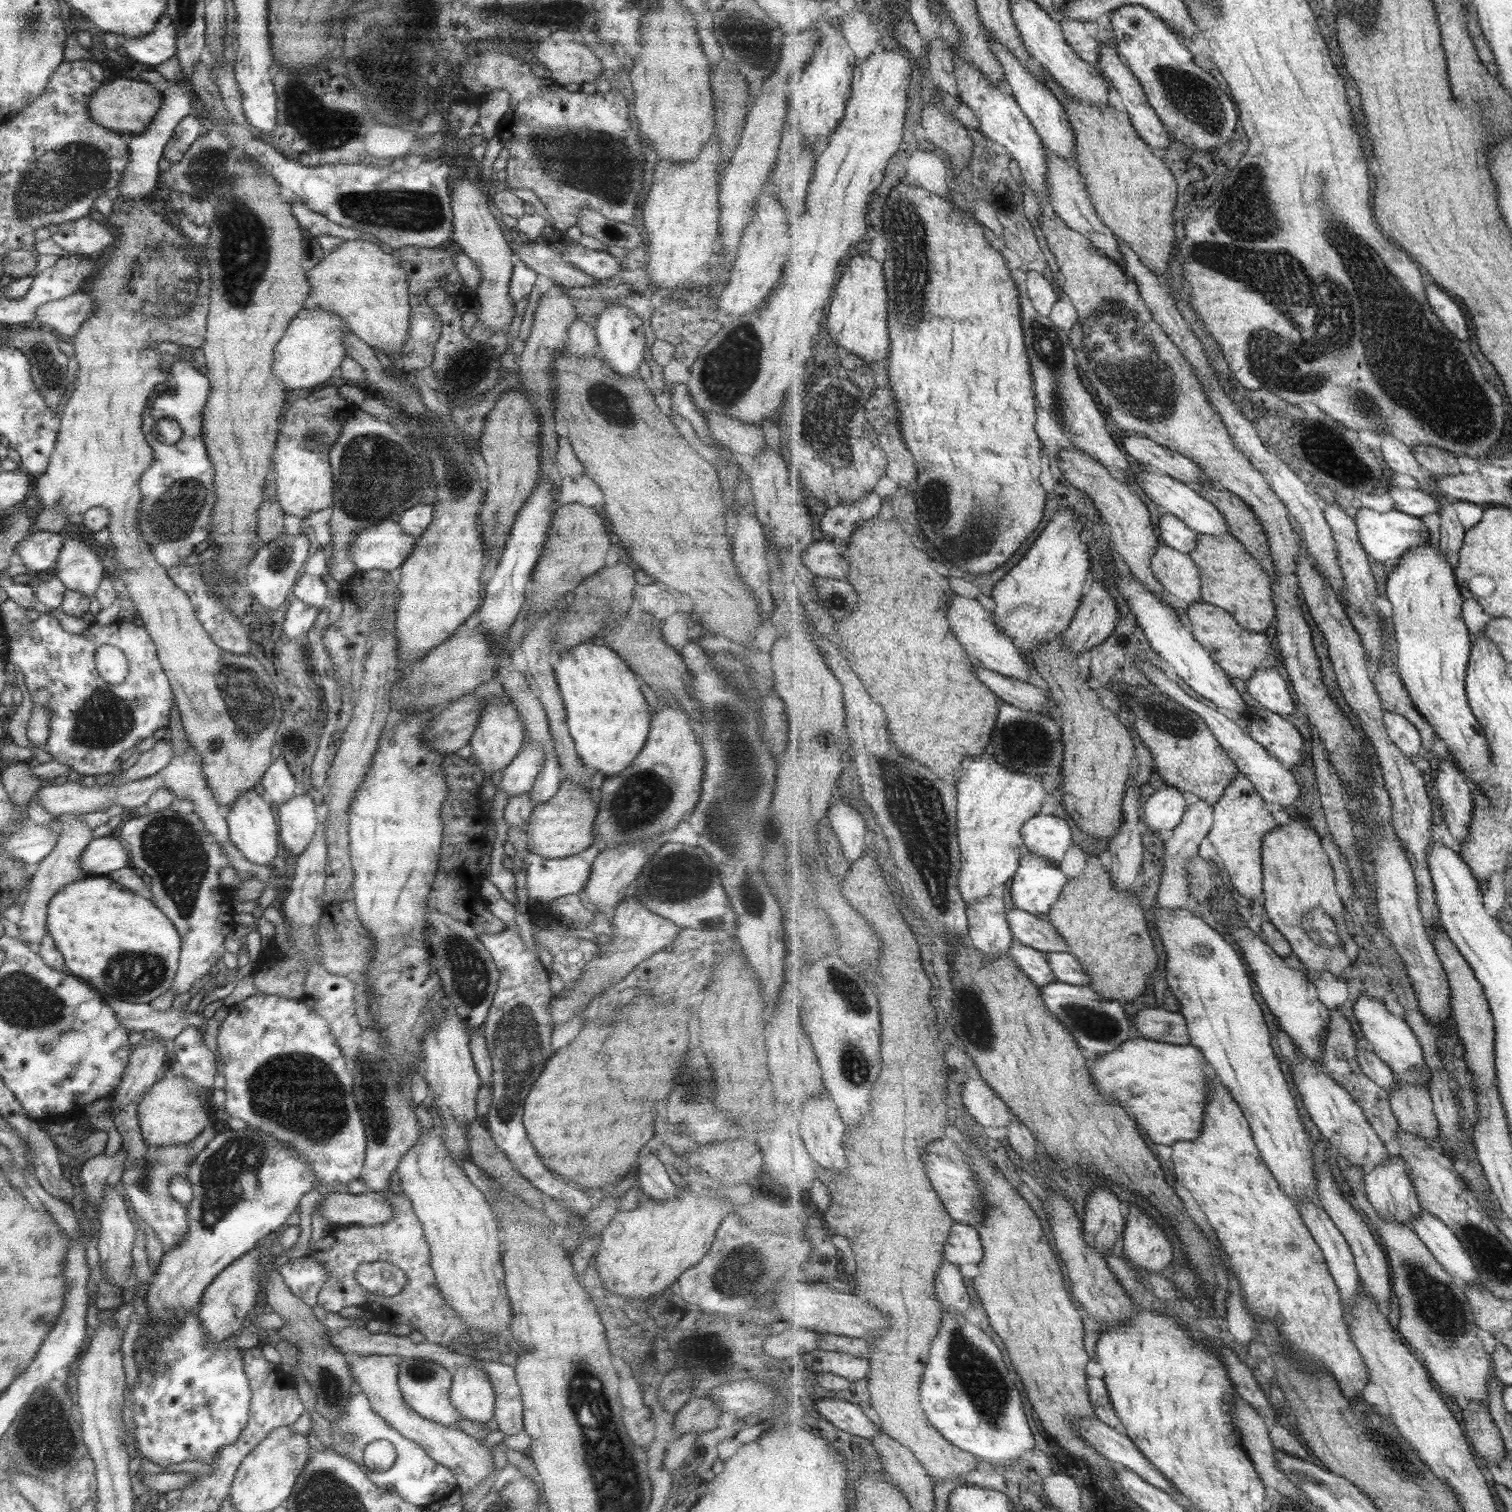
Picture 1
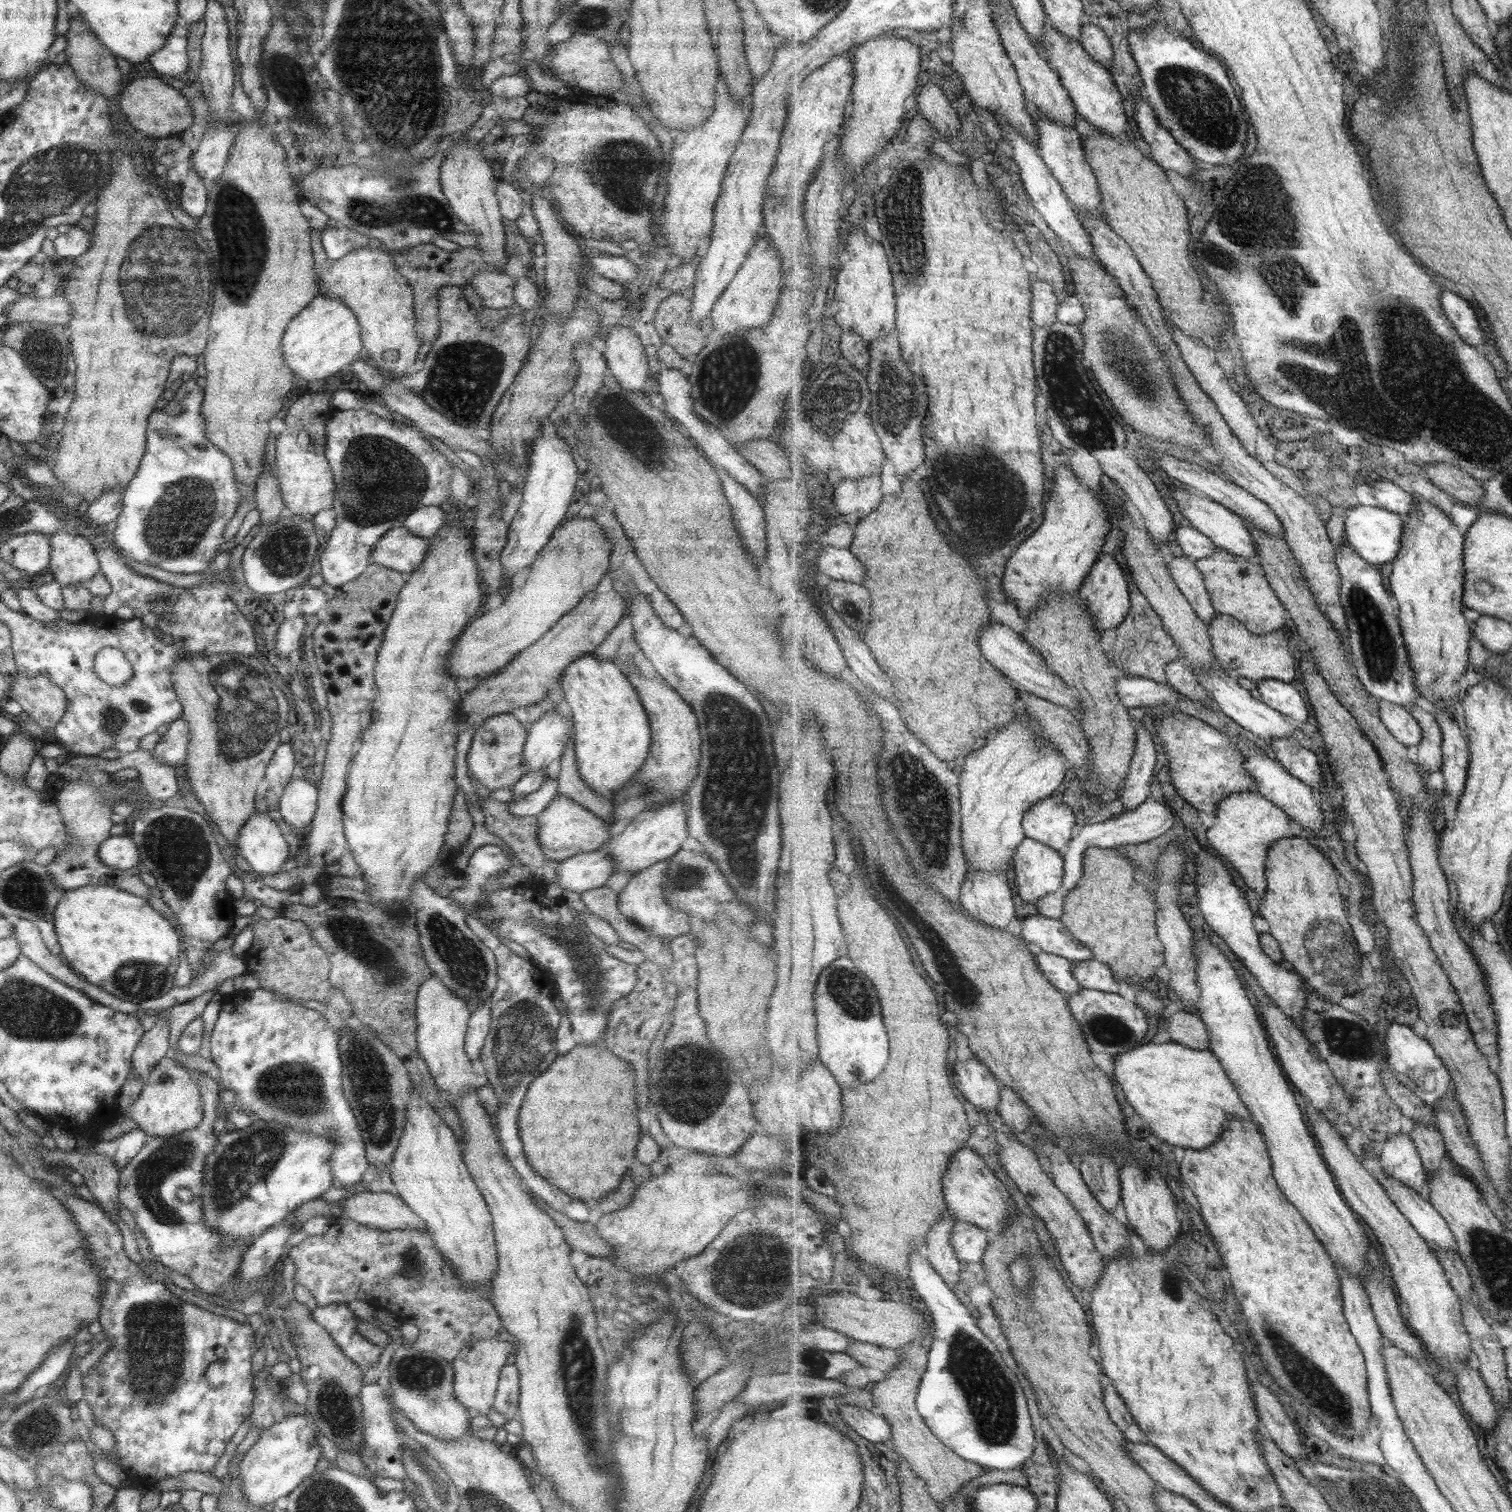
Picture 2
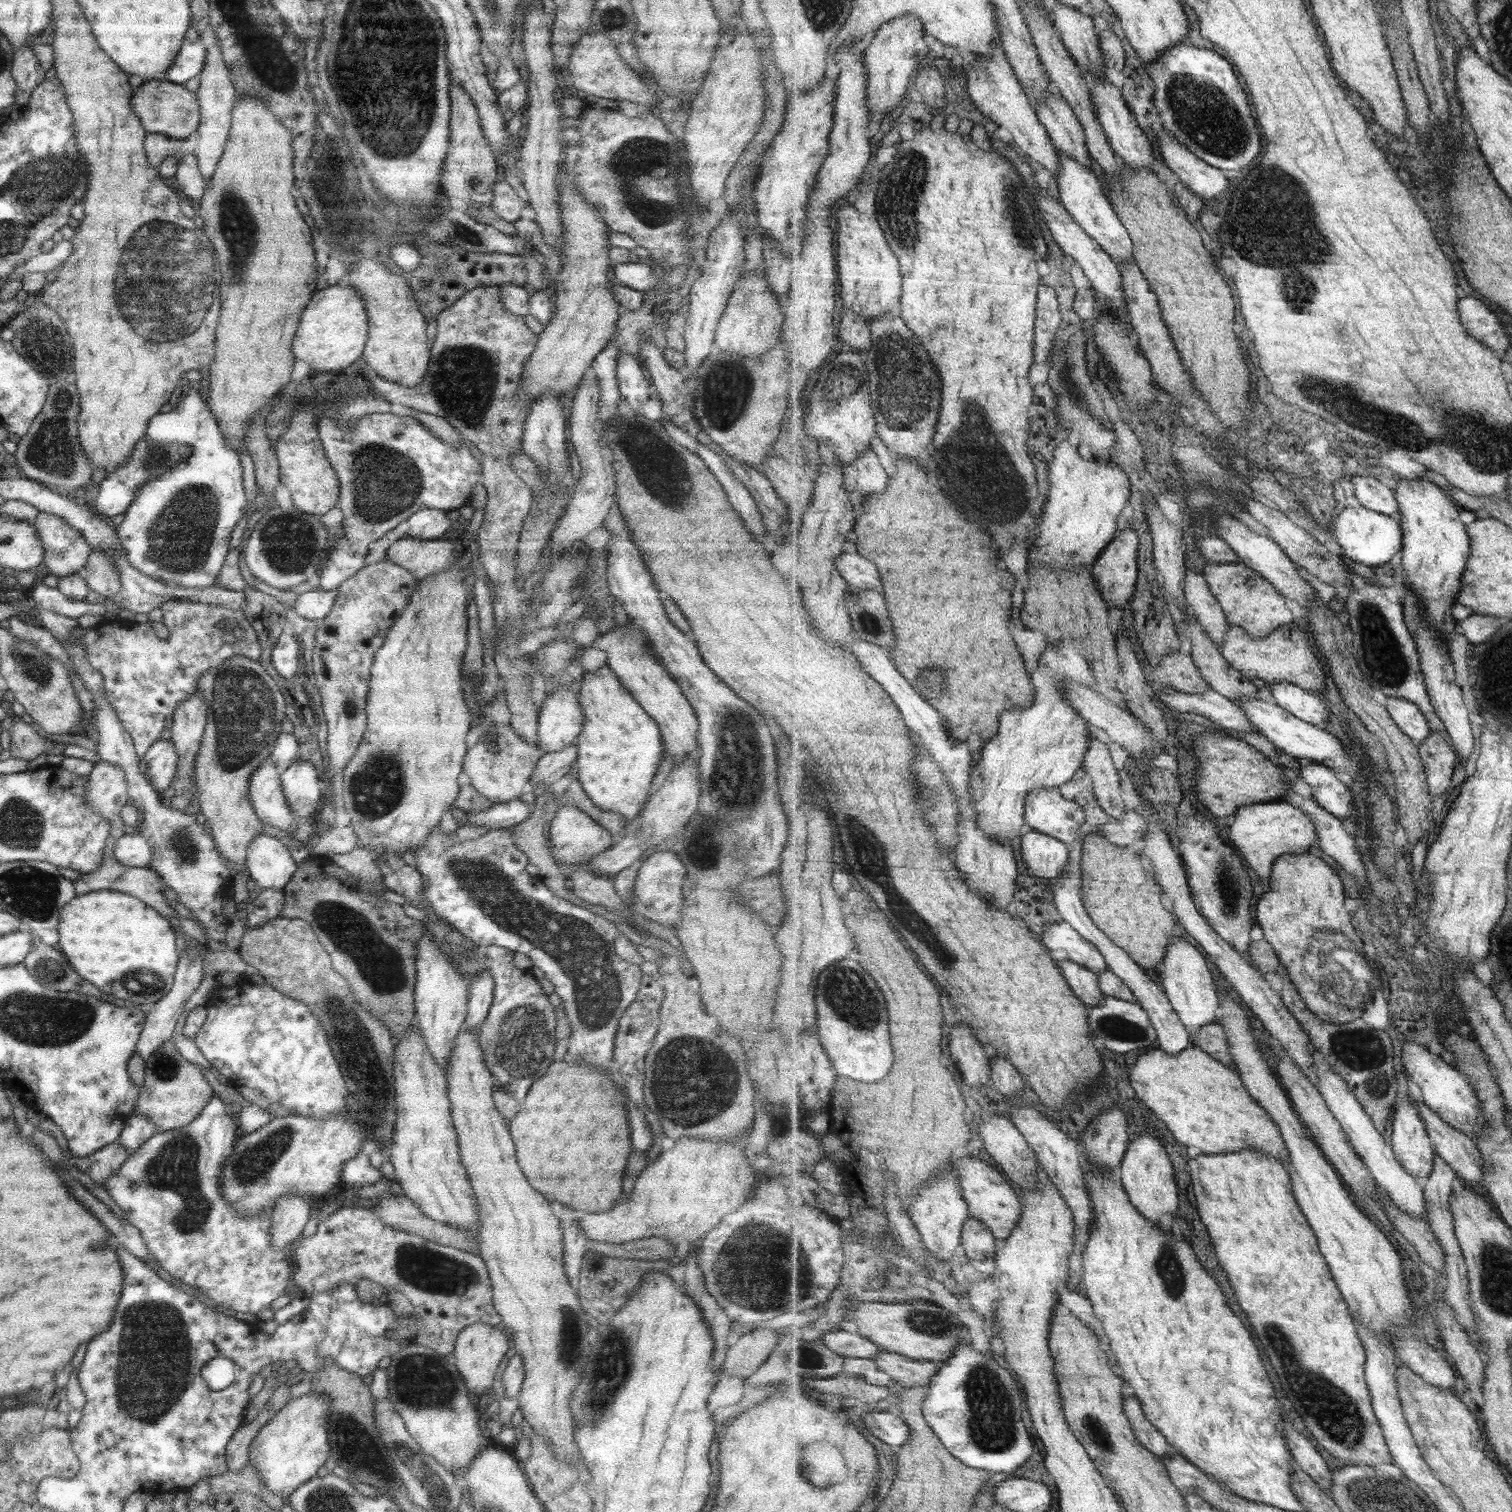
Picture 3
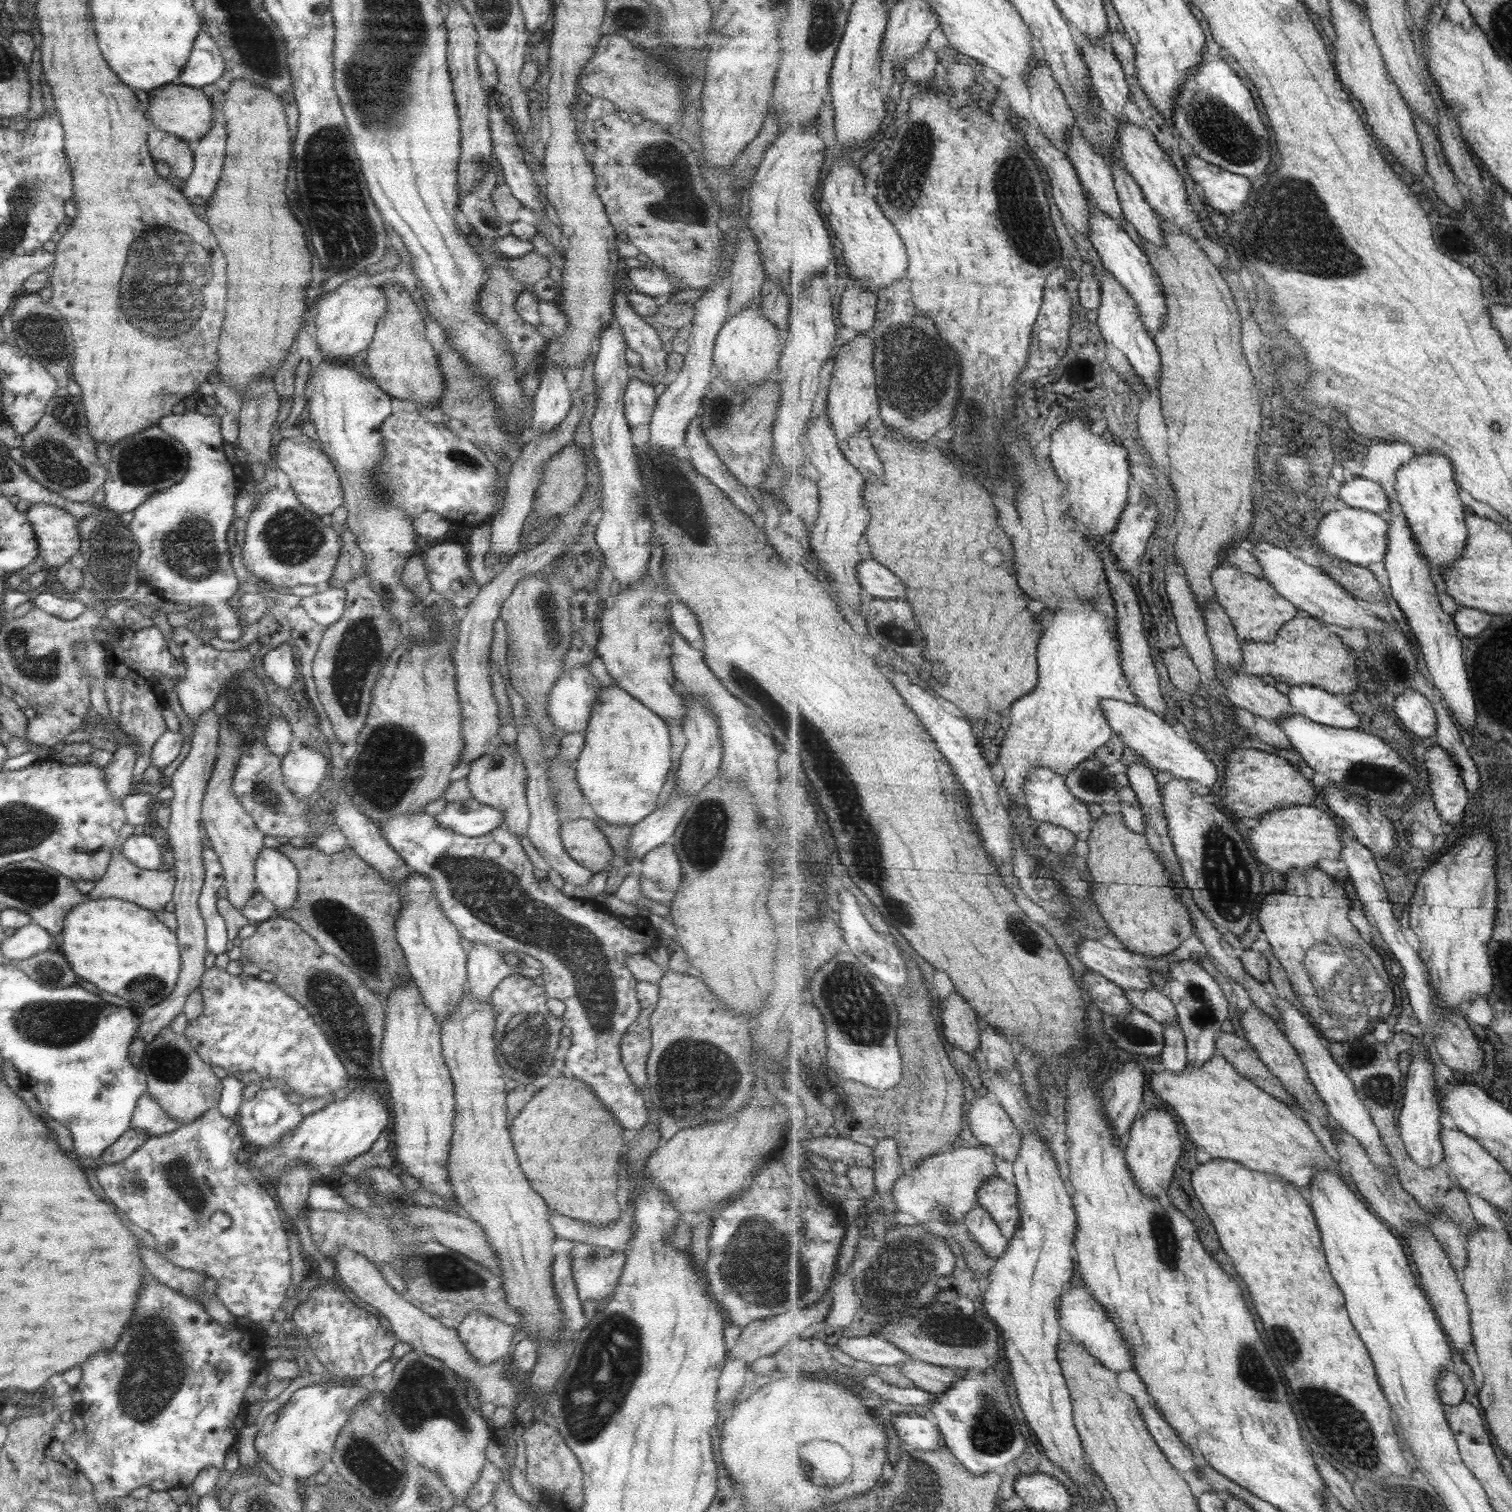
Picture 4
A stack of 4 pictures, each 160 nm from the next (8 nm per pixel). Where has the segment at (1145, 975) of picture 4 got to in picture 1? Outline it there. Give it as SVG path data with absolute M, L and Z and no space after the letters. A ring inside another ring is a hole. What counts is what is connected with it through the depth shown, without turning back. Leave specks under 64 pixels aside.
M1016 907L1007 914L1011 931L1018 943L1046 952L1065 952L1069 950L1065 938L1049 918L1041 920L1037 916Z

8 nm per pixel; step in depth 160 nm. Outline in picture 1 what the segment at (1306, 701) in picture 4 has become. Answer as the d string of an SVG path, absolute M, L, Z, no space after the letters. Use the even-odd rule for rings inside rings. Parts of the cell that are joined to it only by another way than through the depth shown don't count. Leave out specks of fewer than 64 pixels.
M1275 667L1256 670L1245 683L1251 701L1280 715L1295 712L1291 684Z

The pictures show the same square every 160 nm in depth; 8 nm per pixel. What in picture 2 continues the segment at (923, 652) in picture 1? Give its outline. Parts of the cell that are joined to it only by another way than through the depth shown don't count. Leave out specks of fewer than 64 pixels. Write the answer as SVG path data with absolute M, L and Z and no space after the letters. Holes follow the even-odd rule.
M914 475L903 478L900 495L885 496L875 512L858 522L849 549L867 567L867 581L863 581L863 585L873 594L870 610L873 618L869 622L867 642L871 644L871 650L875 650L875 658L879 658L883 670L887 670L889 678L895 686L899 686L895 692L899 702L895 704L903 710L903 718L907 718L907 726L915 730L915 736L931 746L939 758L953 762L959 756L981 750L986 745L990 730L1011 724L1015 718L1011 710L1020 696L1018 687L984 657L978 643L981 626L993 620L990 606L985 602L981 576L975 572L973 564L965 560L965 556L955 554L945 534L937 530L925 498L927 492L921 490L918 483Z

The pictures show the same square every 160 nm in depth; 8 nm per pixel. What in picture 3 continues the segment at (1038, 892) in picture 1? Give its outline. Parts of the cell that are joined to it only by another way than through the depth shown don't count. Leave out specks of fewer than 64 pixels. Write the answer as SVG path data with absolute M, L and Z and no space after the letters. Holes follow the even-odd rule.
M1033 829L1020 837L1022 860L1034 877L1057 878L1070 860L1070 850L1066 842L1038 830Z

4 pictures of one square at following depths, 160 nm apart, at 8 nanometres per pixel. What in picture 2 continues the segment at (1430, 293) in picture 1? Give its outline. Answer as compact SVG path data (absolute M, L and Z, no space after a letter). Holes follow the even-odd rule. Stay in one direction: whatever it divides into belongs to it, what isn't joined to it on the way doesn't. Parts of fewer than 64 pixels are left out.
M1445 290L1443 292L1443 310L1447 310L1447 318L1451 318L1451 322L1455 324L1455 330L1459 330L1459 334L1463 334L1463 338L1467 338L1467 342L1471 342L1471 346L1481 346L1487 338L1483 322L1477 316L1477 310L1471 306L1469 300L1461 298L1459 294Z

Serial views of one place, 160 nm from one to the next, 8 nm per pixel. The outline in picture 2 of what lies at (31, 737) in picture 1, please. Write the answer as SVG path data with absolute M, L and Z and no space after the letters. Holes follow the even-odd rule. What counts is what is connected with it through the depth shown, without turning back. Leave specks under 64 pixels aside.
M16 676L10 686L9 698L21 706L43 731L51 731L65 714L63 691L46 676Z

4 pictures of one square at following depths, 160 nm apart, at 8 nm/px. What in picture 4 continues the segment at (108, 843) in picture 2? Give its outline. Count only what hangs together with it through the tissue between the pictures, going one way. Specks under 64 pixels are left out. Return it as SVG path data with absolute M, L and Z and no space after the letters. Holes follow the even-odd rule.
M148 833L131 835L126 838L122 842L120 853L137 868L145 870L163 869L160 846Z

